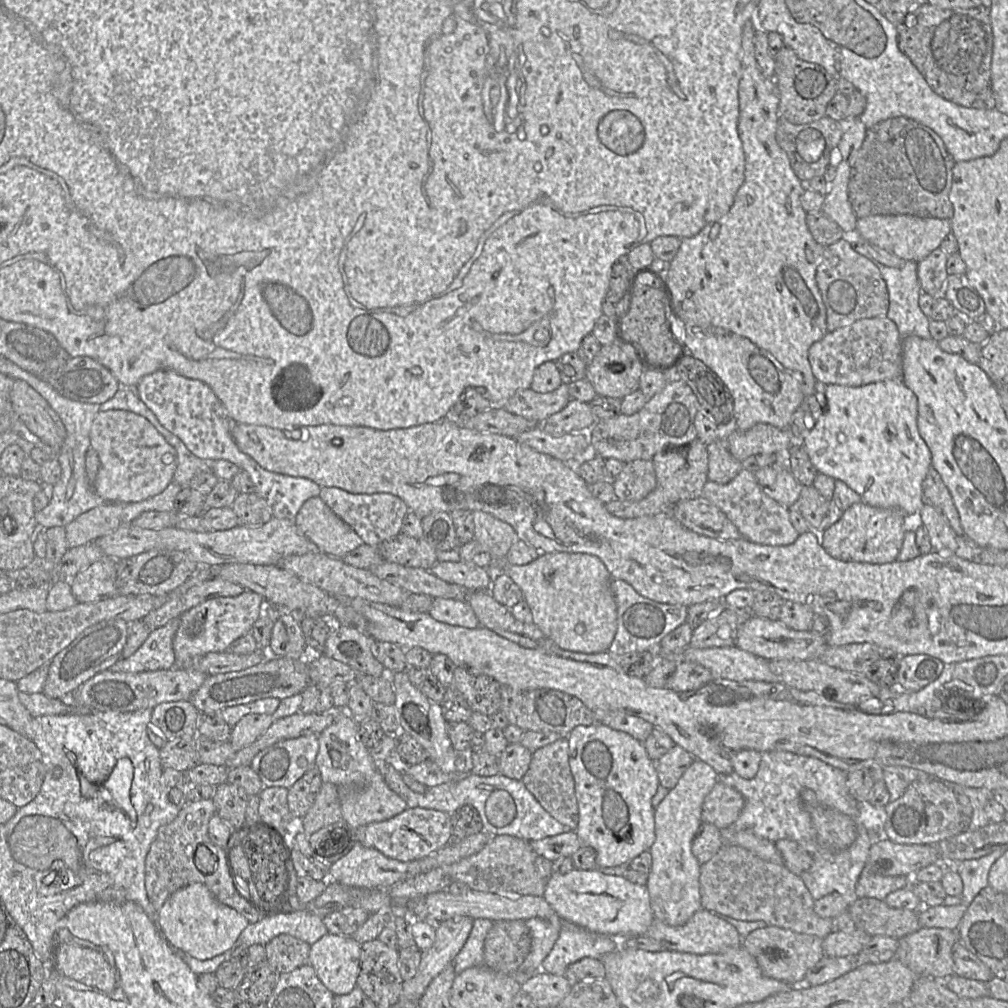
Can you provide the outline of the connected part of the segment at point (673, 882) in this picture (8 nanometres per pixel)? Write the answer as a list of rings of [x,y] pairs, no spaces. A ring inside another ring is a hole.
[[[695,758],[676,786],[655,809],[655,842],[649,849],[652,868],[646,887],[655,919],[669,925],[684,925],[702,908],[700,868],[691,846],[702,822],[701,812],[705,797],[720,780],[720,775],[707,763]]]

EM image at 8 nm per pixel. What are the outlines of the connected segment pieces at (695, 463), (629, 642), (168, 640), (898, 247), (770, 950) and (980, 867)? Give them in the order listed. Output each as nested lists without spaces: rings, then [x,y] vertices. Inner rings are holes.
[[[696,438],[689,444],[679,447],[680,448],[674,452],[665,452],[663,450],[652,458],[657,483],[651,493],[644,499],[635,502],[613,500],[605,504],[607,511],[622,519],[669,514],[671,508],[678,502],[700,497],[708,481],[707,445]]]
[[[612,580],[610,589],[617,604],[617,632],[608,649],[616,660],[629,655],[656,652],[661,640],[686,622],[688,607],[655,602],[641,596],[624,580]]]
[[[179,618],[151,631],[145,642],[128,658],[121,658],[111,671],[138,673],[168,670],[175,665],[173,639],[179,626]]]
[[[872,215],[857,219],[856,230],[868,242],[905,261],[919,262],[951,232],[951,220],[912,215]]]
[[[766,926],[752,931],[742,941],[742,947],[756,959],[764,976],[791,986],[800,986],[804,984],[804,977],[808,970],[825,956],[822,943],[823,939],[817,936],[801,934],[776,926]]]
[[[995,850],[983,857],[965,860],[958,862],[956,865],[951,865],[962,879],[961,904],[968,907],[976,895],[988,886],[990,868],[1002,856],[1004,851]]]

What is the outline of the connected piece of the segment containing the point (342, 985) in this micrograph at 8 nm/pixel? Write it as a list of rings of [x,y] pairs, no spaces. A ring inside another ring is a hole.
[[[327,934],[311,946],[309,964],[333,995],[349,994],[361,969],[361,945],[349,936]]]

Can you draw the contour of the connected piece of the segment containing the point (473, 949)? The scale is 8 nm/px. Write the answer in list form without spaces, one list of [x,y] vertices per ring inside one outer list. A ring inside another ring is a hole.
[[[474,919],[467,941],[453,960],[456,974],[461,973],[467,968],[483,965],[484,942],[493,923],[487,919]]]

